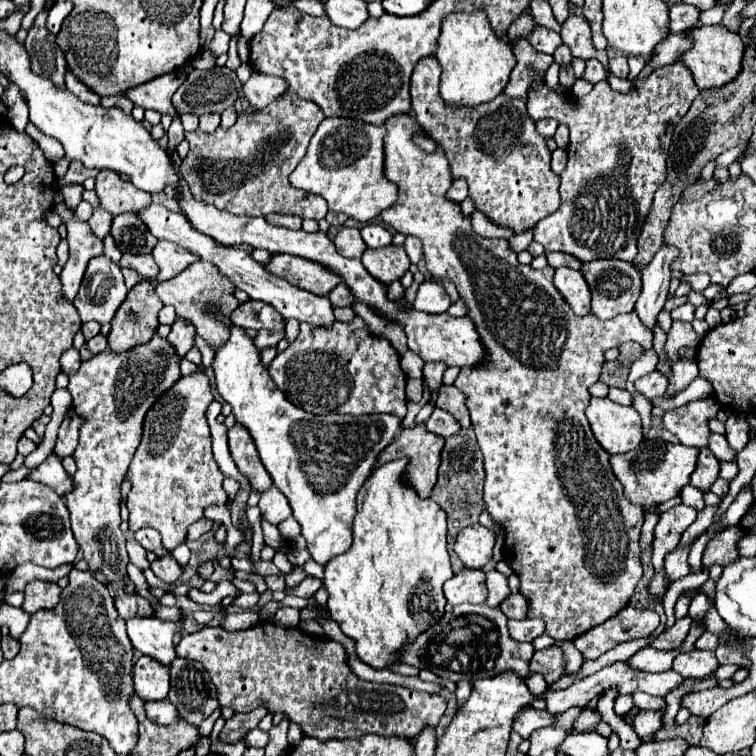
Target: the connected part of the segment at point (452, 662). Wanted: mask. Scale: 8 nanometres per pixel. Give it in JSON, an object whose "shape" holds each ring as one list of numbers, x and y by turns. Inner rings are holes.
{"shape":[[463,604,463,606,455,606,451,610,445,612,445,616,433,624,427,632,421,632,415,640,407,642,403,646,403,650,399,652,401,664,409,664,415,668,427,668,443,678,449,678,453,682,459,680,483,680,483,678,493,678,497,674,503,674,507,670,513,670,519,678,527,678,529,676,529,662,535,654,533,644,529,642,515,642,509,632,507,632,507,618,499,608,489,608,487,604,475,606,475,604]]}

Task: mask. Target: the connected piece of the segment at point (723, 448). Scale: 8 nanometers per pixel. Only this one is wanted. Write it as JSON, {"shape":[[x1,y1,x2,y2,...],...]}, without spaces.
{"shape":[[711,432,711,436,709,436,709,450,715,454,717,460,735,460,735,454,733,454,733,450,729,450,729,444,727,444,723,434]]}

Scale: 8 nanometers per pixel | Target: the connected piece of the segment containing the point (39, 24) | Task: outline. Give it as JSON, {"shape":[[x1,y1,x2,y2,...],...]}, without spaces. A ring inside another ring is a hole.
{"shape":[[45,10,37,14,35,24,31,26,29,36,25,40,25,50,31,58,31,70,37,76,47,76,57,88,65,88,65,56,55,42,55,34,45,28,45,18]]}

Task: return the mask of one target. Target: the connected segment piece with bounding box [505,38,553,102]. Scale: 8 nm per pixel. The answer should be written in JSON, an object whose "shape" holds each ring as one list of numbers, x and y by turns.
{"shape":[[517,38,511,44,511,50,517,58,517,66,511,72,509,86,505,88,505,94,509,98,519,98,523,102,529,100,529,86,543,82,549,66,553,64,553,56,537,52,525,38]]}

